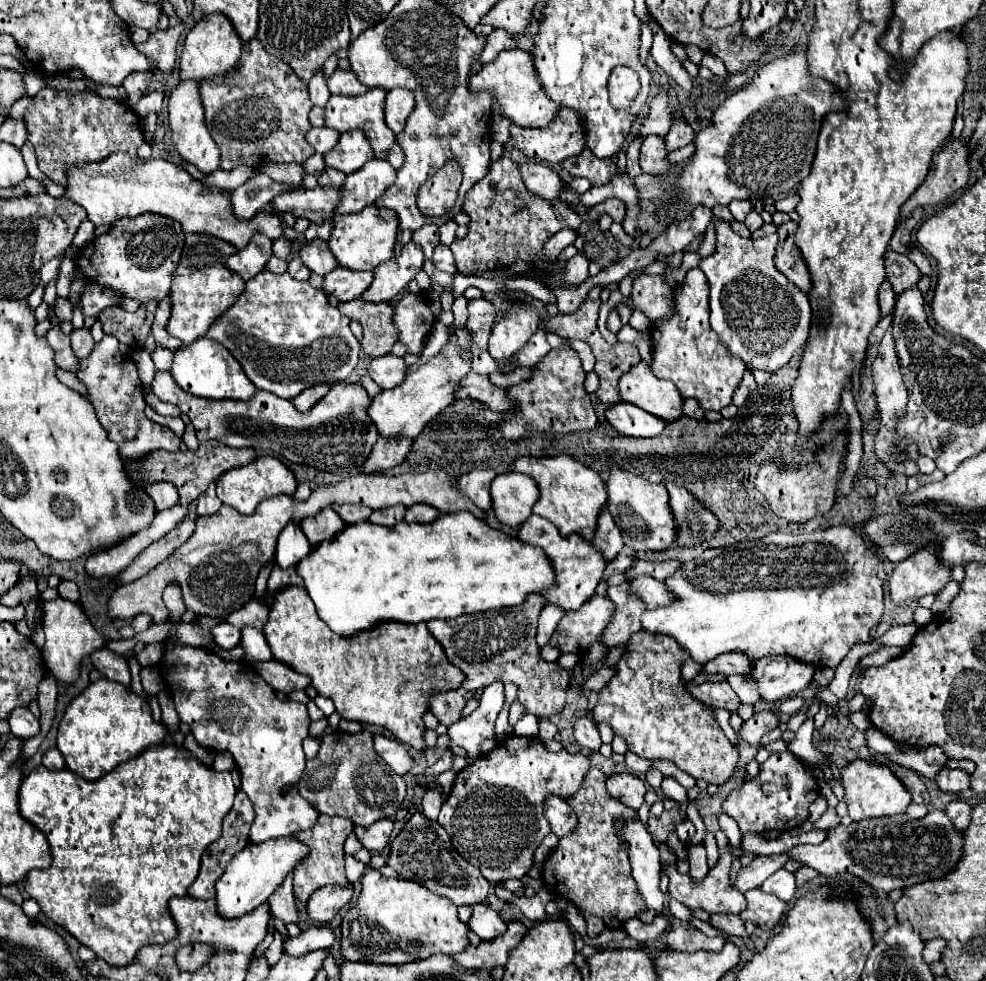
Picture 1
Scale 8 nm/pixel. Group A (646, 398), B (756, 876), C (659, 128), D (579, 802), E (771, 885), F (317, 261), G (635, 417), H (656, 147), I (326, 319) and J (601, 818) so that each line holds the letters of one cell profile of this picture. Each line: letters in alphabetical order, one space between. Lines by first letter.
A
B
C
D J
E
F
G
H
I

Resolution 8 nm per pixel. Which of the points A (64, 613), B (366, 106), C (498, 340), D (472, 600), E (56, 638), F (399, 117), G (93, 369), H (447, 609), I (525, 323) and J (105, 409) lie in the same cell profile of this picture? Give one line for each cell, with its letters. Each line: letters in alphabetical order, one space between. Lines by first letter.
A E
B
C I
D H
F
G J

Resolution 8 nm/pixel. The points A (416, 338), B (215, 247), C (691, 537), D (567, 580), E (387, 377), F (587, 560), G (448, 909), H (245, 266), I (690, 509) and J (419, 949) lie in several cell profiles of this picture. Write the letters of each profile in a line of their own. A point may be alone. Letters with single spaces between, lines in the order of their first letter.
A
B
C I
D F
E
G J
H

